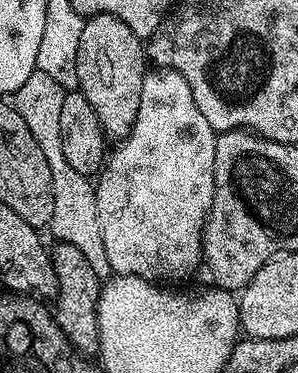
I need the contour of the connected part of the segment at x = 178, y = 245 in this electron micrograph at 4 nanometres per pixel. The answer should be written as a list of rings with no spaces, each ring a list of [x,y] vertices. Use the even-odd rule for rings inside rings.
[[[169,70],[147,71],[142,79],[136,122],[128,135],[117,141],[118,149],[109,153],[96,180],[96,214],[111,273],[174,282],[170,280],[182,280],[203,267],[202,228],[214,197],[217,141],[214,128],[200,114],[200,106],[196,106],[196,98],[192,98],[192,90],[188,90],[188,82],[184,82],[182,75]]]

